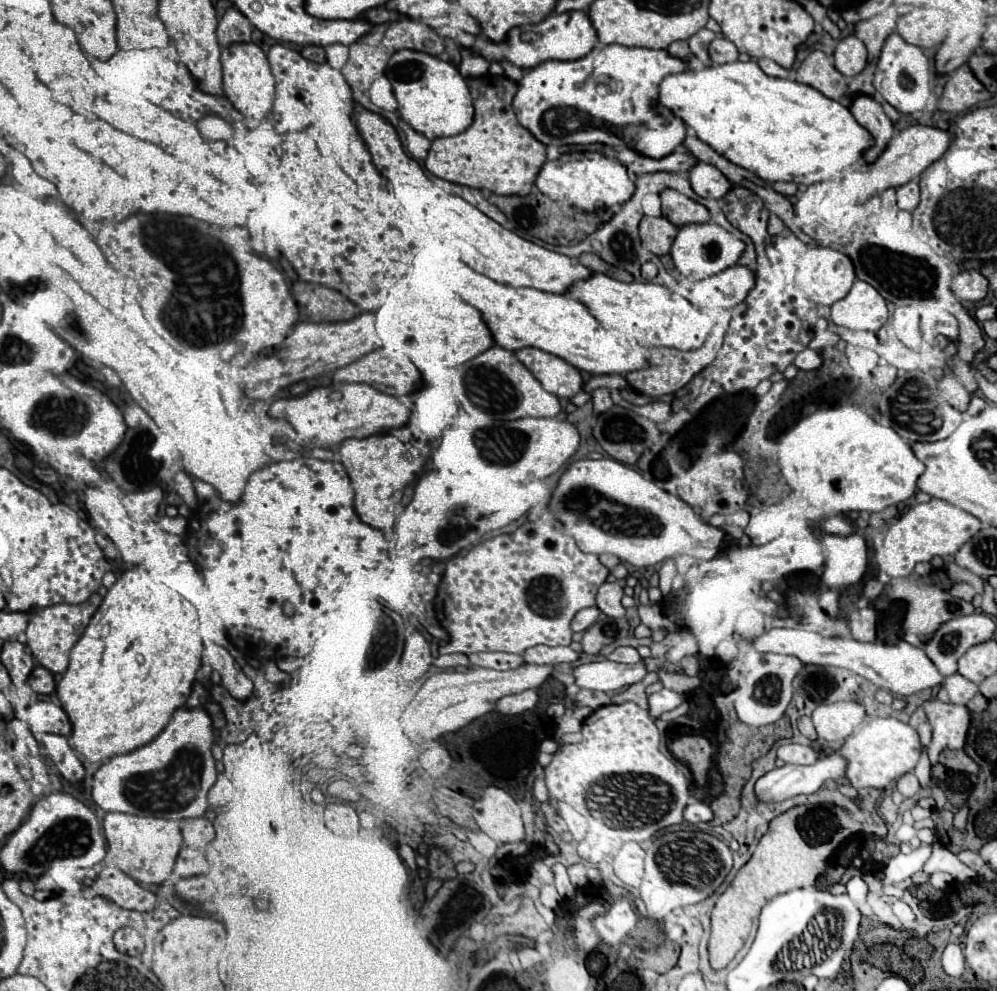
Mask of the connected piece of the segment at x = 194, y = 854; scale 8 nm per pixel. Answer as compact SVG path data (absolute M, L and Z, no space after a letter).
M183 847L179 851L179 857L177 857L177 863L175 863L175 871L173 873L177 877L193 877L193 875L207 873L207 869L209 869L209 863L207 863L203 851Z

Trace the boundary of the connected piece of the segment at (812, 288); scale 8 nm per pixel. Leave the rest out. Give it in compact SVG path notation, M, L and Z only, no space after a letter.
M811 247L799 259L797 277L811 301L833 305L849 293L855 269L845 253L829 247Z

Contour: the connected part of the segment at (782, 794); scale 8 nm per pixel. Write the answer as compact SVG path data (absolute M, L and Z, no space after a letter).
M827 755L813 765L783 765L767 771L755 783L755 797L759 803L781 803L797 795L811 795L829 779L845 777L845 759Z

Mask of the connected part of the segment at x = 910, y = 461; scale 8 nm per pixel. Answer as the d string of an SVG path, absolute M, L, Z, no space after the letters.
M855 405L817 411L791 427L777 447L785 481L823 513L883 511L917 493L917 479L925 465L913 455L911 445L891 427L873 421Z

